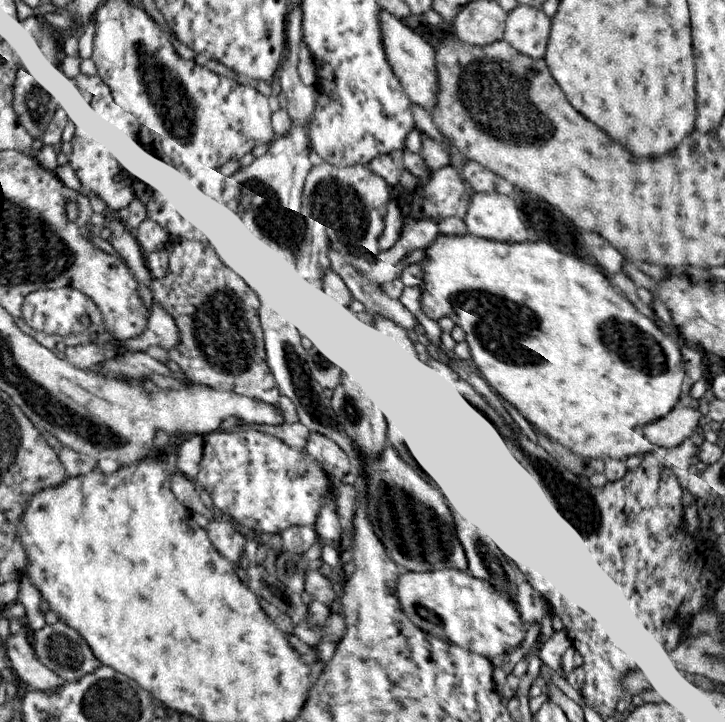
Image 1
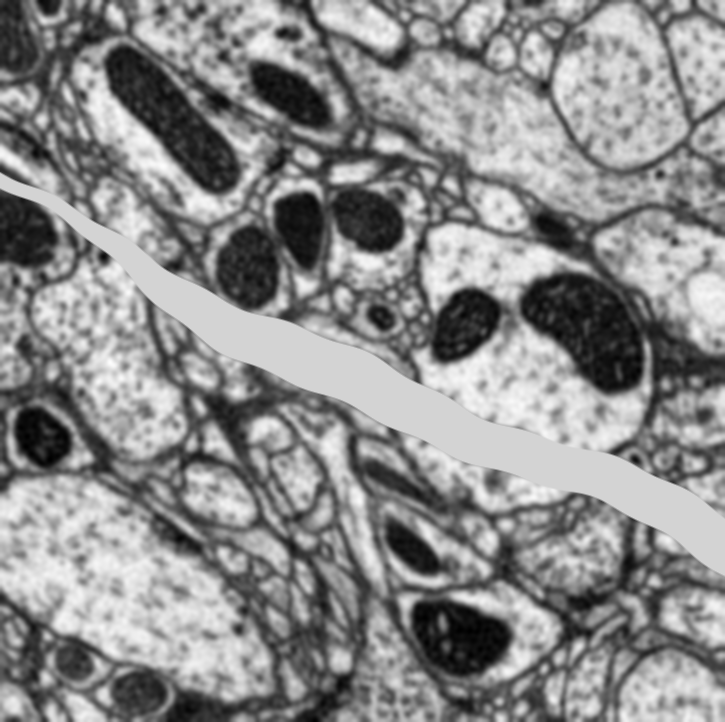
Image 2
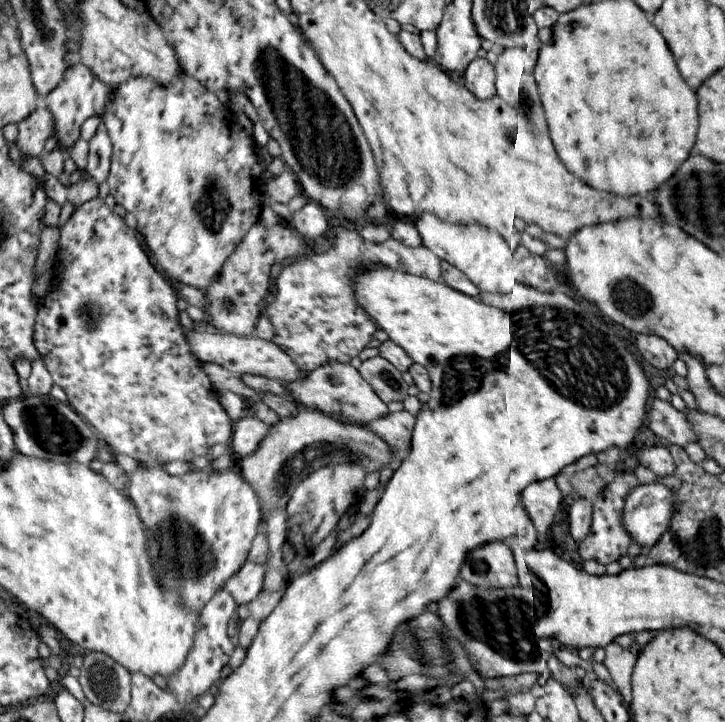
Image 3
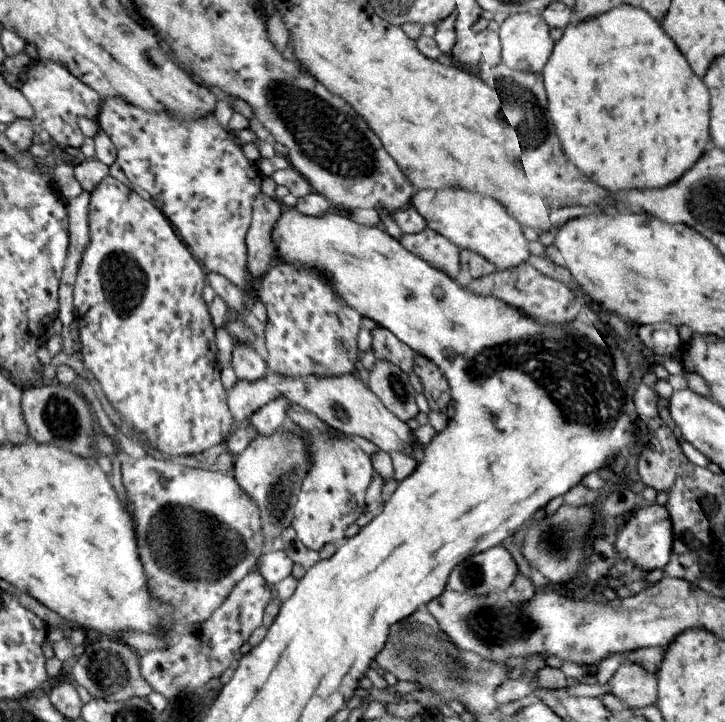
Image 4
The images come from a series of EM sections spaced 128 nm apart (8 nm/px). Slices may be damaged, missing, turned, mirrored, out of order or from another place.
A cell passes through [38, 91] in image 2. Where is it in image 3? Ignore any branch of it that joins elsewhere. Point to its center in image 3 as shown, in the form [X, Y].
[31, 135]

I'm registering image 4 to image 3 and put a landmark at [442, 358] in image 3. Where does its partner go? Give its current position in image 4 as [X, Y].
[450, 354]

